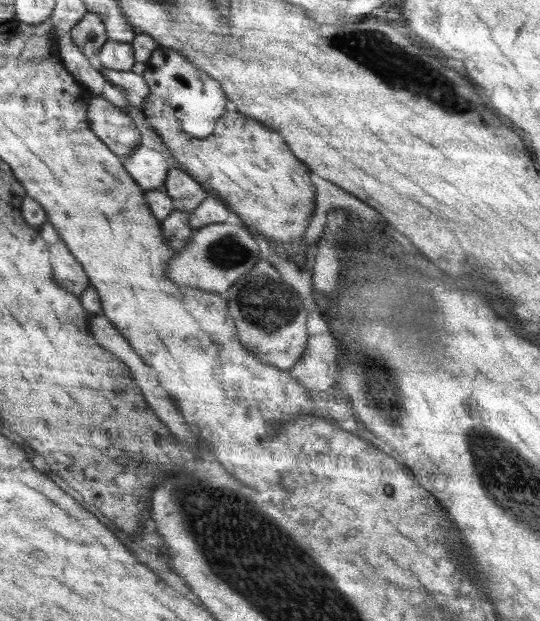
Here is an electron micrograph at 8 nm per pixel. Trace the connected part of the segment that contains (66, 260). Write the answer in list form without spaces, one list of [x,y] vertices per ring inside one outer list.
[[[48,220],[40,226],[38,231],[50,252],[53,280],[71,294],[81,296],[90,284],[83,265],[69,252],[65,242],[57,234],[57,229]]]

